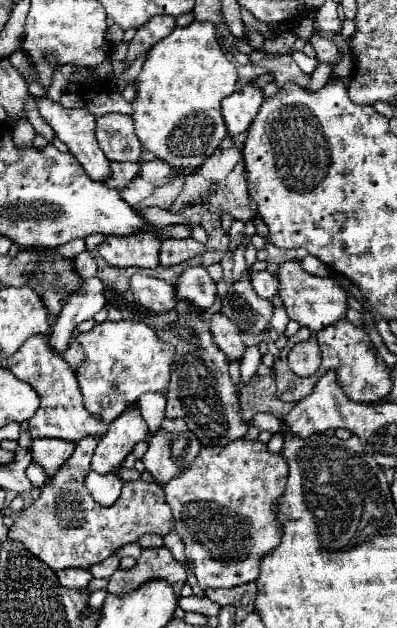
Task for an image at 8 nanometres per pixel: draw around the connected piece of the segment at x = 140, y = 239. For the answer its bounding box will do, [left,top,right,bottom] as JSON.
[97,231,159,269]

